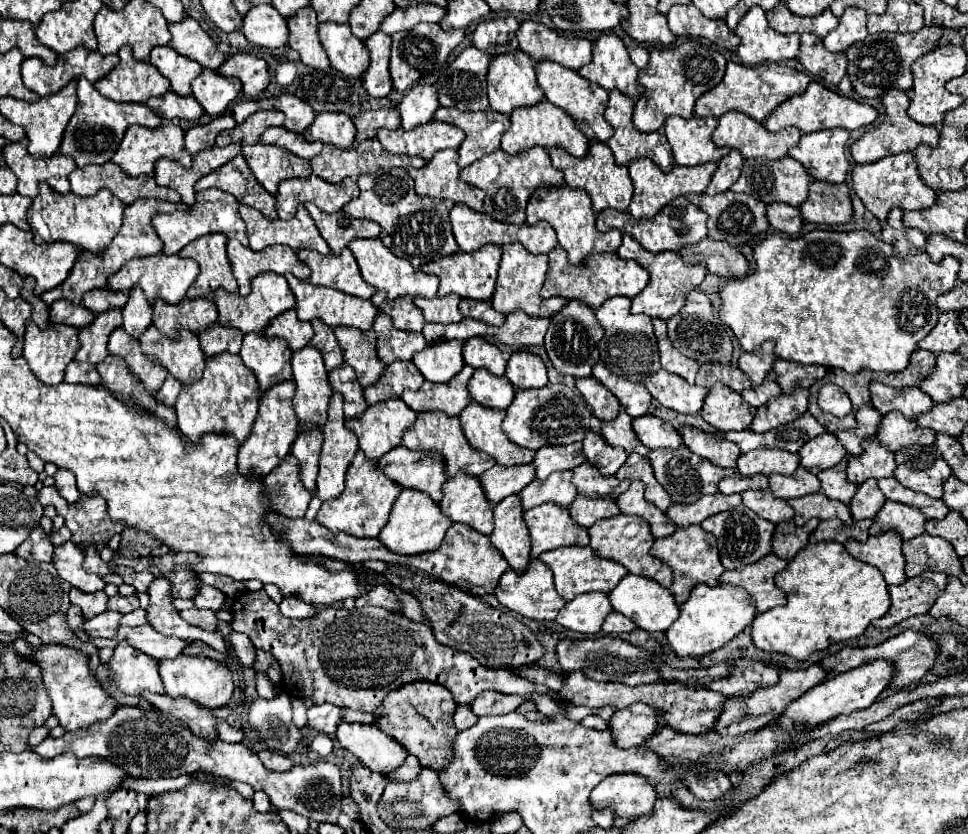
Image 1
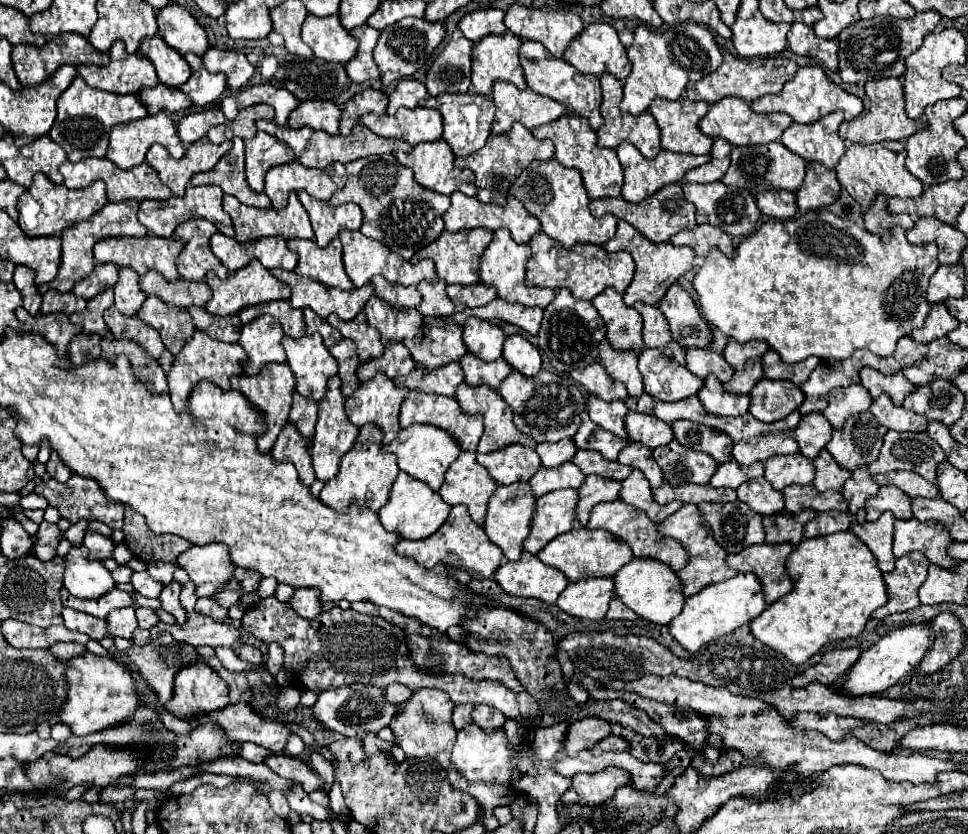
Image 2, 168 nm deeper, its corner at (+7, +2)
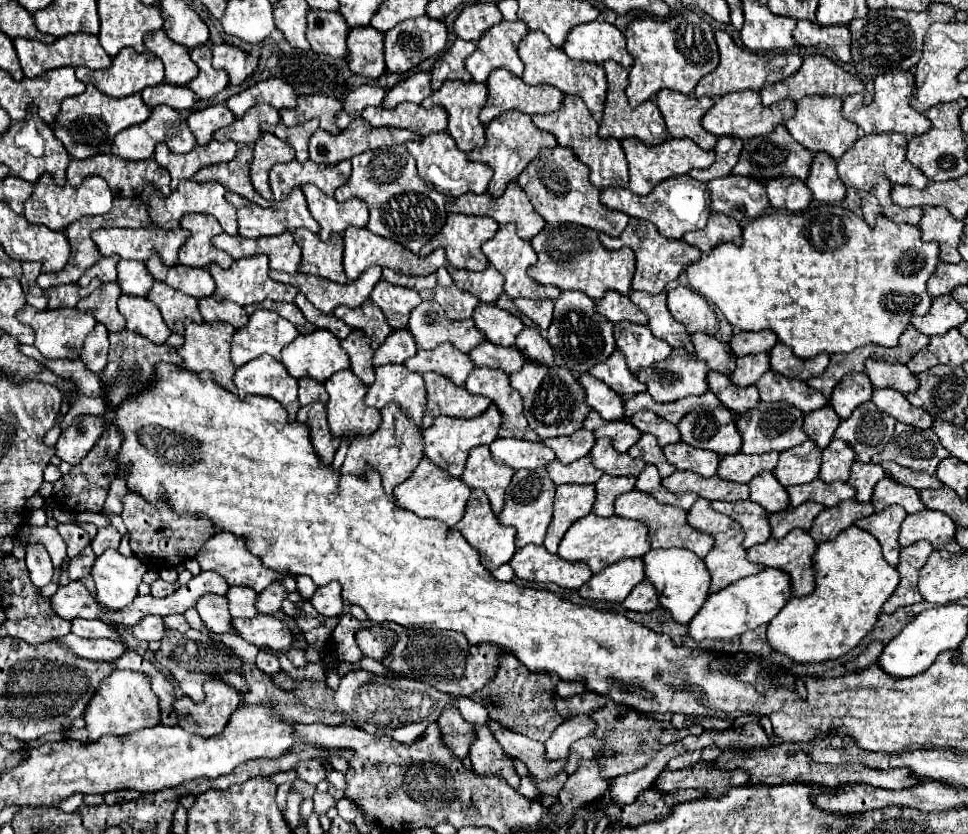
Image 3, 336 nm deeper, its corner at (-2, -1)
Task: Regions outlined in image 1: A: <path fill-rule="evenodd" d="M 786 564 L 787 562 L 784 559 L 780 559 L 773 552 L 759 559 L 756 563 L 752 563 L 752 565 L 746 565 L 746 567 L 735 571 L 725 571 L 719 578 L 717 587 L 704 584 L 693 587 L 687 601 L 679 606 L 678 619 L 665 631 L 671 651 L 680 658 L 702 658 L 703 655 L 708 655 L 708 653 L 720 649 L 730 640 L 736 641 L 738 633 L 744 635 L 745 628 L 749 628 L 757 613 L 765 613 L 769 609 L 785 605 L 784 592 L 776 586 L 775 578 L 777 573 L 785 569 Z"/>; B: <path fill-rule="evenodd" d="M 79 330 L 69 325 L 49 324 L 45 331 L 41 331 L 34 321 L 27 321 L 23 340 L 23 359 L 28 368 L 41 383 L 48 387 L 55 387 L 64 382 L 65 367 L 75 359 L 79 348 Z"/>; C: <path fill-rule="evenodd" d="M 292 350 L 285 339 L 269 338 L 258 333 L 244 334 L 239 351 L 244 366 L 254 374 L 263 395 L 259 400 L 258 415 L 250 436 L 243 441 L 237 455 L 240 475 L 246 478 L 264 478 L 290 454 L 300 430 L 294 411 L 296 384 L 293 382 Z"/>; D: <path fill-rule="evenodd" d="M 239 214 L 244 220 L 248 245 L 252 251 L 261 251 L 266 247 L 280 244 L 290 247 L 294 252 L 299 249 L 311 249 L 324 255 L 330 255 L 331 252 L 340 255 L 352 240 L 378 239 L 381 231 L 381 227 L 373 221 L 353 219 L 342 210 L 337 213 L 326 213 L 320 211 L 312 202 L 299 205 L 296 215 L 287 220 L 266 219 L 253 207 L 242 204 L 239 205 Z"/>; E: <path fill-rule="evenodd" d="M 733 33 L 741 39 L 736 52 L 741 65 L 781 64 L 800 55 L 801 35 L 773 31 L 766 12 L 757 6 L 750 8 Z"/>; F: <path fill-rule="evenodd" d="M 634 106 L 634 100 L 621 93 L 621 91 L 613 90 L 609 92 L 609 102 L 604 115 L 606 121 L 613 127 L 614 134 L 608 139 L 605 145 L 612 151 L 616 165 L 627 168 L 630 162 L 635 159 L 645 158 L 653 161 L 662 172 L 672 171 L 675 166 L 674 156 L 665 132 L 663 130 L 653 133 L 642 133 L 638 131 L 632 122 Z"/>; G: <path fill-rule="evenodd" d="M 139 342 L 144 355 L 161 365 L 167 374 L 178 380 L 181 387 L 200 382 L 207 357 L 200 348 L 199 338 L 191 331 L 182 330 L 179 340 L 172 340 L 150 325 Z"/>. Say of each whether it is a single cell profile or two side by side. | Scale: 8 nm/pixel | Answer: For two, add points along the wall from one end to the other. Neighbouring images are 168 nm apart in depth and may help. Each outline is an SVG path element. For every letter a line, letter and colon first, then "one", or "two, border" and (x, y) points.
A: two, border (718, 584), (742, 587), (751, 596), (757, 612)
B: one
C: two, border (292, 381), (285, 380), (279, 382), (263, 393)
D: two, border (304, 204), (303, 206), (309, 217), (331, 251)
E: one
F: one
G: one

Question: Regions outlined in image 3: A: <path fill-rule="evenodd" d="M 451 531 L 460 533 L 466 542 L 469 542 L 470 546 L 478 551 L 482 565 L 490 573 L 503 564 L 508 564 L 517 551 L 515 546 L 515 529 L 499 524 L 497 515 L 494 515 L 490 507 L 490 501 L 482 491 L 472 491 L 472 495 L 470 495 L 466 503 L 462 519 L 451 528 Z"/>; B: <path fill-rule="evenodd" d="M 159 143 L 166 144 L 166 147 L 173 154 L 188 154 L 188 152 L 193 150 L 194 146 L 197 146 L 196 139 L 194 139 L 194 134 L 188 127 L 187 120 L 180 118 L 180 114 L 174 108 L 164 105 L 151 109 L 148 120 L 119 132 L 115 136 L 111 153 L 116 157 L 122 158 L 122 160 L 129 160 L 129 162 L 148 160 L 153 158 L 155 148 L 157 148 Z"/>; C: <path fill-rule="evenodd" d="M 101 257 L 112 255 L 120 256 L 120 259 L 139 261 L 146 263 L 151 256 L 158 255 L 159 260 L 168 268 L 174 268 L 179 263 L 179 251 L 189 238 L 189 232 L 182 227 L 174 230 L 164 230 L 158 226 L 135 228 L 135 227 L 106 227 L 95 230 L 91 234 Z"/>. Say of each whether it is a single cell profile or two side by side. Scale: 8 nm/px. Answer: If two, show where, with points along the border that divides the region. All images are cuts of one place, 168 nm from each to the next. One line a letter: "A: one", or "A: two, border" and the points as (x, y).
A: one
B: one
C: one

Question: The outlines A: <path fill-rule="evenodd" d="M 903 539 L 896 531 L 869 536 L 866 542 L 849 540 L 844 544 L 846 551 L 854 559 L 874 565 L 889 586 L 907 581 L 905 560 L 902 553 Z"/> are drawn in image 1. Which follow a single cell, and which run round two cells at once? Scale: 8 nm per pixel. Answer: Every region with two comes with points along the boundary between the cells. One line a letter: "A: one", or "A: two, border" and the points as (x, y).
A: one

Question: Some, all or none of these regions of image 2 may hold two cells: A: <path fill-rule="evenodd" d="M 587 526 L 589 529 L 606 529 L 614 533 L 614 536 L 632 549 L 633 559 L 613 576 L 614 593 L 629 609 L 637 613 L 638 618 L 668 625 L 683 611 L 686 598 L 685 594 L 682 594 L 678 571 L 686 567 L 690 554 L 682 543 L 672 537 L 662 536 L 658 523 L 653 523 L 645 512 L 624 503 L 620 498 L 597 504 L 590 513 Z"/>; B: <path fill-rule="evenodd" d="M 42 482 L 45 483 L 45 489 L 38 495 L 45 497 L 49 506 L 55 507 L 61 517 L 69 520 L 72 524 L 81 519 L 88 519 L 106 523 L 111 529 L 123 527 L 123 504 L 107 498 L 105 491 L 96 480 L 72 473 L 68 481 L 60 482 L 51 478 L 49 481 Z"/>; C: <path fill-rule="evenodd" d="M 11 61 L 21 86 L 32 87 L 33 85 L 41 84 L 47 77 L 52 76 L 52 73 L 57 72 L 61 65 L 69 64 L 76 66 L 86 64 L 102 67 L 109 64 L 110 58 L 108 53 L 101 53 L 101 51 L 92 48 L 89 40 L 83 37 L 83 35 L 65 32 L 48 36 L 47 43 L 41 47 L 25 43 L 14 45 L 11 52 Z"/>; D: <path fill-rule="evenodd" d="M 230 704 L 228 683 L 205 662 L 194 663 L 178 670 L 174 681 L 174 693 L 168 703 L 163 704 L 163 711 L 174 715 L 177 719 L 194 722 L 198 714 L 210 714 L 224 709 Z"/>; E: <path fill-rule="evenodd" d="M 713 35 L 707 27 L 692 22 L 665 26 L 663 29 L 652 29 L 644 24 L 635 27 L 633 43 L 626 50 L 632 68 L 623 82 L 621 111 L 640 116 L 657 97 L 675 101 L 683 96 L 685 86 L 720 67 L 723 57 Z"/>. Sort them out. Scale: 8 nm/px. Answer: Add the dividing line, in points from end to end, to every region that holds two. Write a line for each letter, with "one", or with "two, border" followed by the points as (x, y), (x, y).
A: two, border (633, 556), (652, 556), (655, 559), (662, 560), (677, 572)
B: one
C: one
D: one
E: one

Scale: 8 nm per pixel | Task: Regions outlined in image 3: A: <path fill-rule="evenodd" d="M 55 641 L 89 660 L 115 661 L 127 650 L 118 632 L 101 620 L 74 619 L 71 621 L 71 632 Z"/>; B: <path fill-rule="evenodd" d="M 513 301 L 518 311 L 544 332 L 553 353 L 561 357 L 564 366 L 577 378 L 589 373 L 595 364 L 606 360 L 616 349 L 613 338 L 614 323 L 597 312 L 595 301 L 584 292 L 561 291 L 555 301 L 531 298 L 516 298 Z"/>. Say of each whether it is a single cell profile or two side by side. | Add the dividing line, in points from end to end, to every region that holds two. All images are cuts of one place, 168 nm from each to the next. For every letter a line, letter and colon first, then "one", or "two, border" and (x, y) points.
A: two, border (71, 632), (83, 638), (107, 638), (120, 641)
B: two, border (555, 301), (552, 309), (552, 319), (548, 327), (543, 331)

